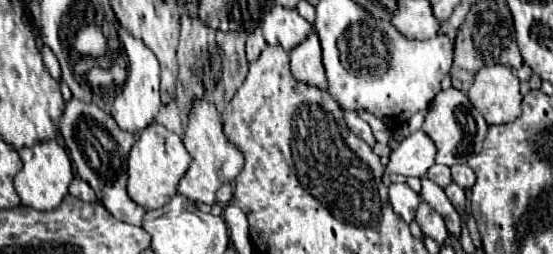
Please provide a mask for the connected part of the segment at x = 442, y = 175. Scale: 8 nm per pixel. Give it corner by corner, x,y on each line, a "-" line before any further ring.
432,165
432,167
428,169
426,177
432,179
432,181
434,181
436,185
440,185
440,187
446,187
446,185
452,181
452,177
450,177
450,167
446,167
446,165

